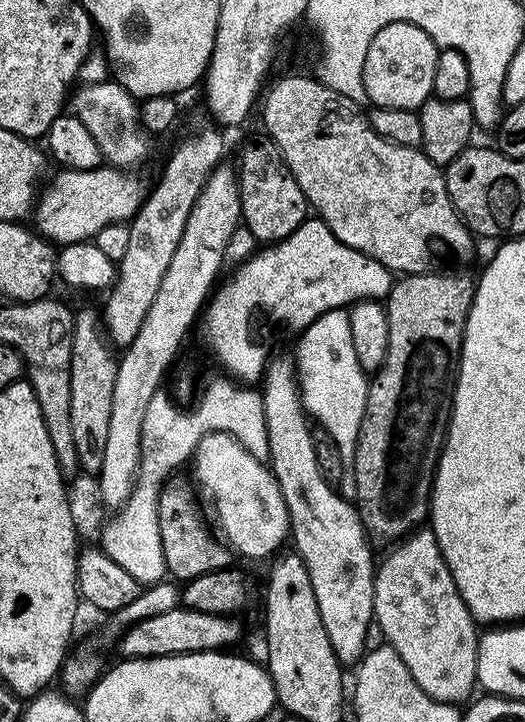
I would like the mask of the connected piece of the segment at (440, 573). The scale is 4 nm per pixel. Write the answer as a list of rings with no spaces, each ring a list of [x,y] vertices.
[[[420,528],[397,543],[375,571],[373,619],[382,628],[385,643],[406,663],[411,677],[435,701],[460,704],[472,695],[477,685],[477,646],[479,631],[476,621],[458,594],[457,584],[430,528]]]

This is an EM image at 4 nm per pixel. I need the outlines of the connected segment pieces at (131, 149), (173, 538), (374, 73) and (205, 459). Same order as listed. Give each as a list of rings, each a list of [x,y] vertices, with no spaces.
[[[109,78],[97,84],[80,84],[71,93],[70,108],[86,125],[86,130],[90,130],[94,142],[98,142],[101,157],[109,165],[128,170],[131,164],[147,158],[150,136],[140,123],[137,97],[128,93],[115,79]]]
[[[172,478],[160,489],[160,501],[158,502],[158,530],[162,534],[162,554],[168,567],[167,575],[180,582],[193,580],[195,576],[201,576],[207,572],[213,572],[219,568],[229,567],[227,543],[218,541],[212,537],[200,508],[196,505],[197,493],[193,485],[184,480]]]
[[[394,22],[390,26],[382,26],[382,30],[374,34],[370,50],[366,50],[366,58],[362,61],[362,75],[369,101],[377,108],[419,109],[420,105],[432,96],[437,51],[436,41],[428,37],[428,32],[422,30],[419,24]]]
[[[214,432],[202,438],[196,448],[195,462],[195,483],[198,488],[200,483],[199,491],[204,491],[212,499],[216,507],[216,520],[224,531],[223,539],[235,551],[237,548],[252,560],[260,560],[268,555],[271,557],[277,551],[275,548],[290,536],[288,507],[271,467],[257,461],[226,432]]]

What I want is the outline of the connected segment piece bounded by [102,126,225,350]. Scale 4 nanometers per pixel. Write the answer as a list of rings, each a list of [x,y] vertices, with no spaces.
[[[211,127],[190,133],[177,146],[156,184],[156,189],[145,195],[140,208],[128,224],[130,242],[126,249],[126,258],[118,261],[116,279],[105,295],[109,296],[105,298],[104,310],[102,309],[103,331],[107,339],[116,348],[118,346],[117,349],[127,348],[130,342],[134,342],[138,330],[142,330],[142,322],[154,303],[154,294],[158,294],[158,286],[162,286],[166,266],[170,266],[170,258],[174,258],[174,250],[178,250],[178,242],[182,238],[182,230],[186,230],[190,210],[200,197],[208,175],[225,159],[224,136],[220,133],[223,131],[219,127]]]

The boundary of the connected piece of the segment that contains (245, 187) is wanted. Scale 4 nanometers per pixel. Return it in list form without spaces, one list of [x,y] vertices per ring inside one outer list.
[[[261,138],[252,140],[240,152],[238,163],[240,177],[240,215],[242,224],[261,245],[277,244],[298,231],[310,216],[310,205],[302,186],[286,166],[278,146],[273,140]]]

